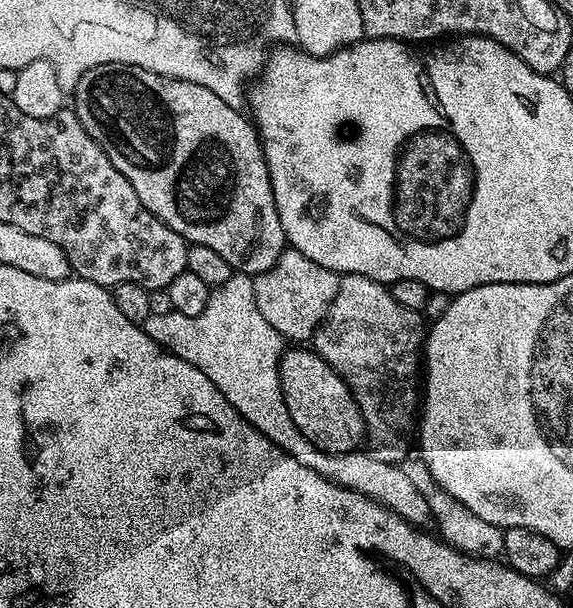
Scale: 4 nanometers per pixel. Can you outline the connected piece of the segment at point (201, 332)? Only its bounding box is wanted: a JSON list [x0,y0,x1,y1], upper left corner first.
[142,272,431,526]

